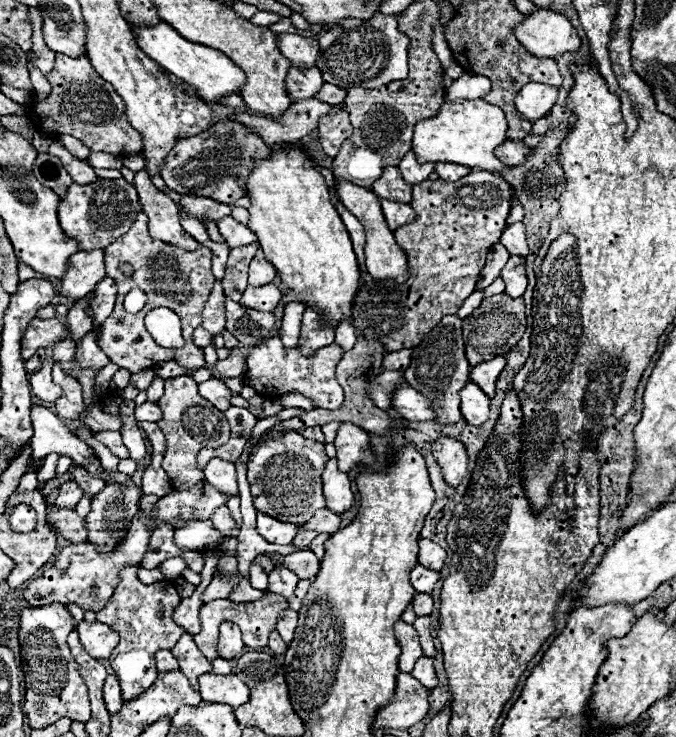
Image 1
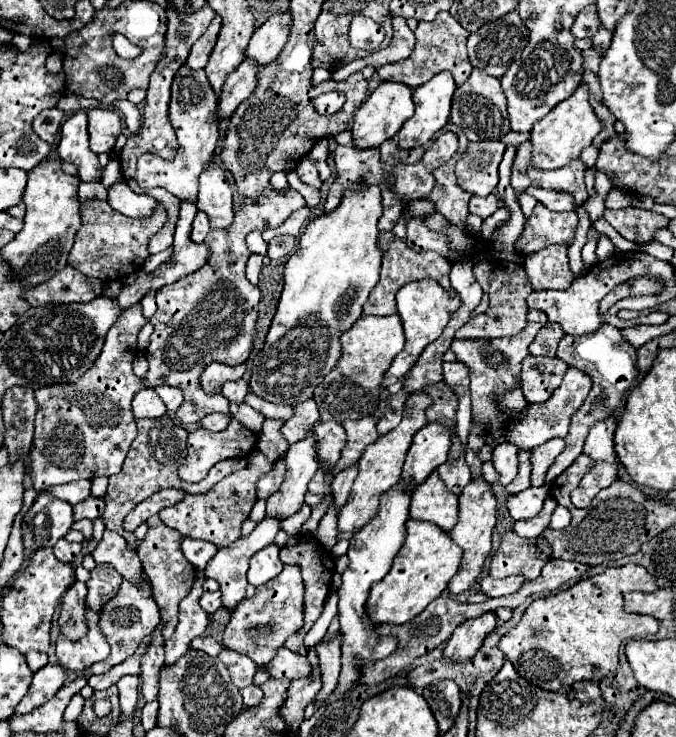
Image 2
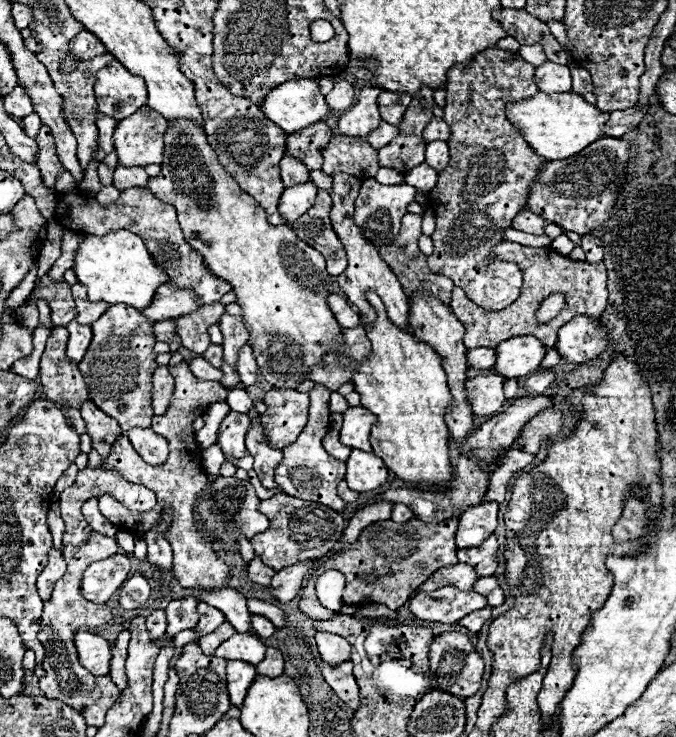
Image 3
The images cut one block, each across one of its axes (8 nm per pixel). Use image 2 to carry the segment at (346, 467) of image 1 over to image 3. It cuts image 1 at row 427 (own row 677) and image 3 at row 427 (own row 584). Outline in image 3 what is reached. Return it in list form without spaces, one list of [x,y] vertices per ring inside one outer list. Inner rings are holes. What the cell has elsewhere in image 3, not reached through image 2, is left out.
[[[348,408],[344,412],[344,424],[340,430],[340,442],[350,448],[360,448],[364,452],[372,452],[370,446],[370,428],[374,426],[376,416],[366,408]]]

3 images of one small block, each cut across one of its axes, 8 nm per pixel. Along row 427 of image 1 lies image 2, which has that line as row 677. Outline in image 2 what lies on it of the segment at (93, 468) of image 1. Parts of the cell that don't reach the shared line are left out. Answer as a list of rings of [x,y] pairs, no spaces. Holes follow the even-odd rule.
[[[46,664],[44,668],[40,668],[36,674],[34,674],[34,680],[30,684],[30,690],[28,694],[22,698],[22,702],[14,708],[14,714],[20,716],[20,714],[28,714],[32,712],[34,708],[42,706],[44,702],[48,702],[58,690],[60,686],[64,684],[66,680],[66,670],[60,666],[60,664]]]

